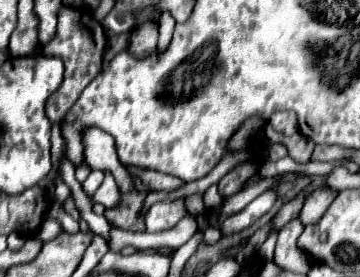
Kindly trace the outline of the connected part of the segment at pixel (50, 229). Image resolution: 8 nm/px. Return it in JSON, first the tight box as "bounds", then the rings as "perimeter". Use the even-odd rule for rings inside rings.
{"bounds":[34,220,62,242],"perimeter":[[[44,220],[44,222],[42,222],[42,226],[40,226],[40,230],[36,230],[34,238],[42,240],[42,242],[48,242],[50,238],[58,236],[60,232],[62,232],[62,228],[60,228],[60,224],[58,224],[58,222],[54,222],[54,220]]]}

